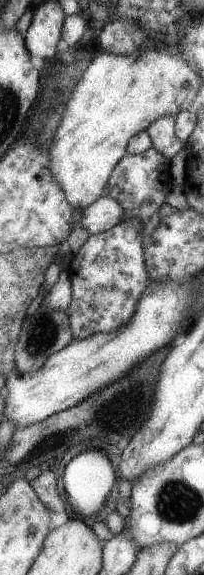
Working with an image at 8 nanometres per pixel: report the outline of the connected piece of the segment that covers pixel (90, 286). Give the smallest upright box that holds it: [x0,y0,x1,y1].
[67,217,149,340]

